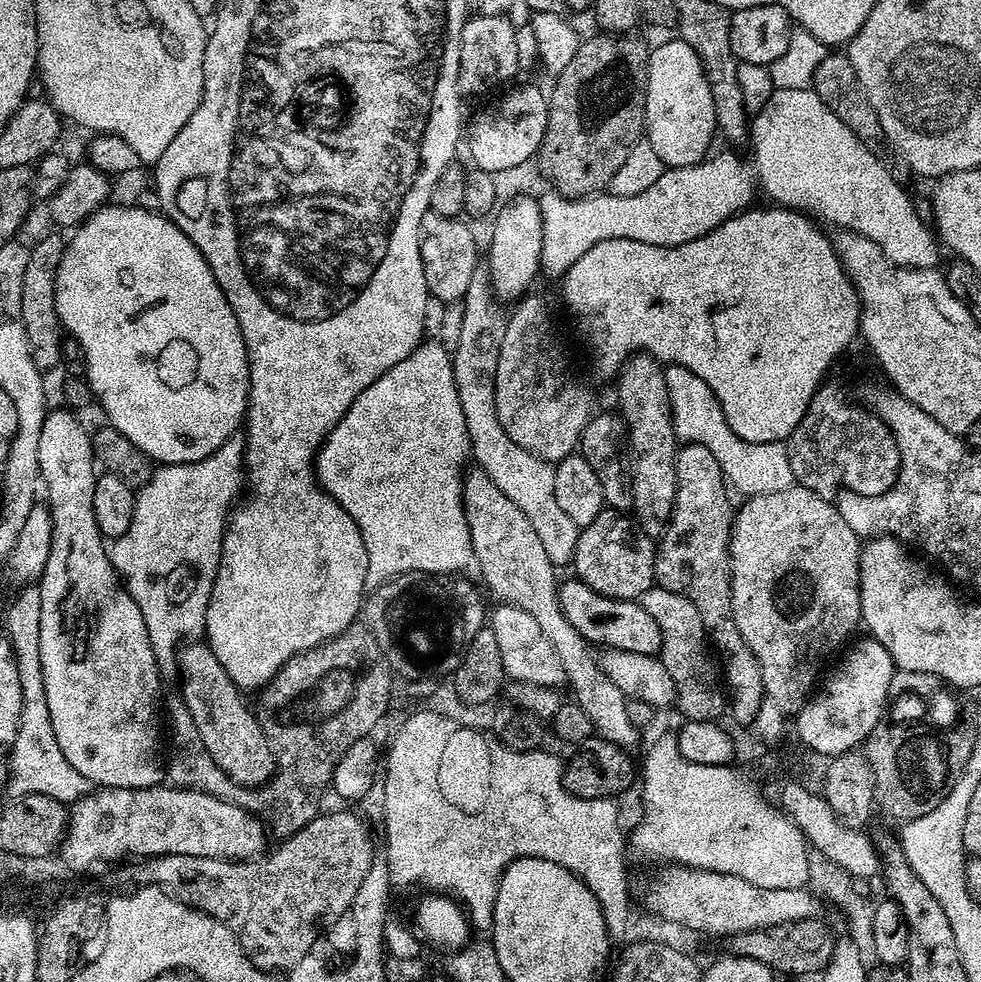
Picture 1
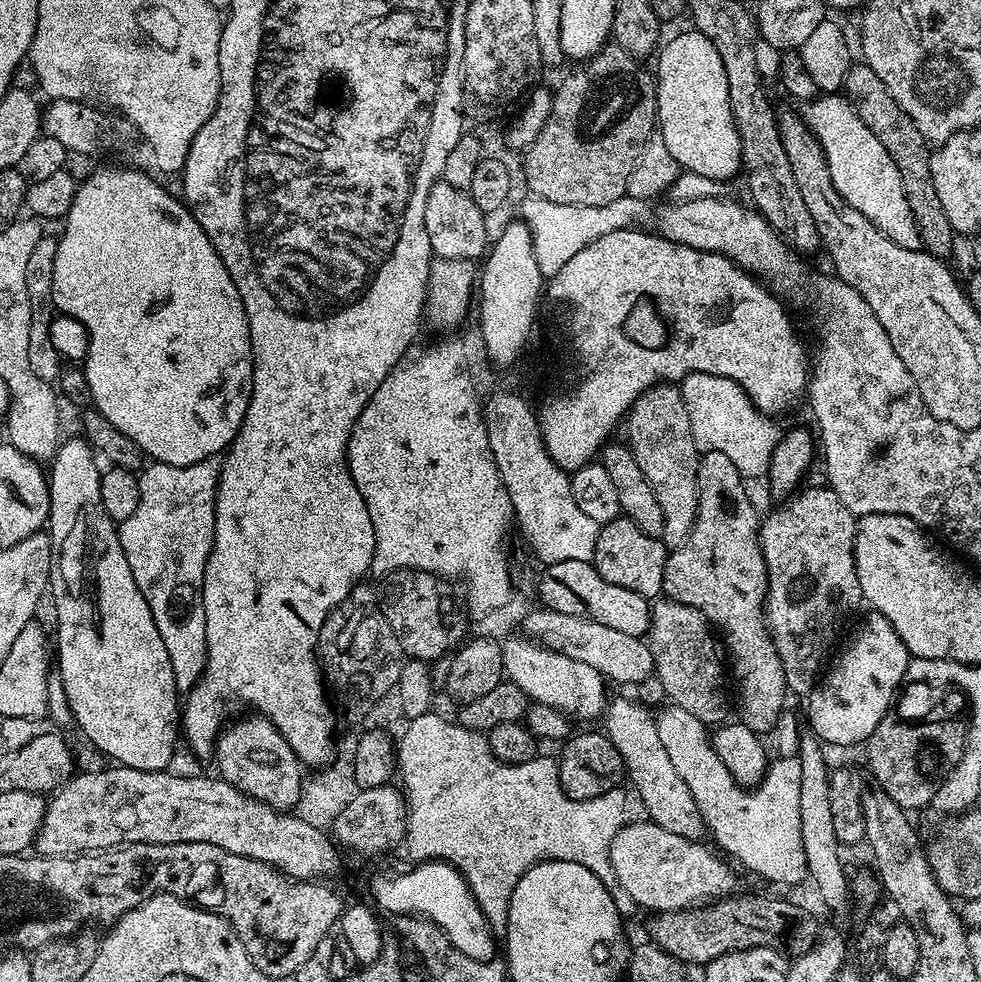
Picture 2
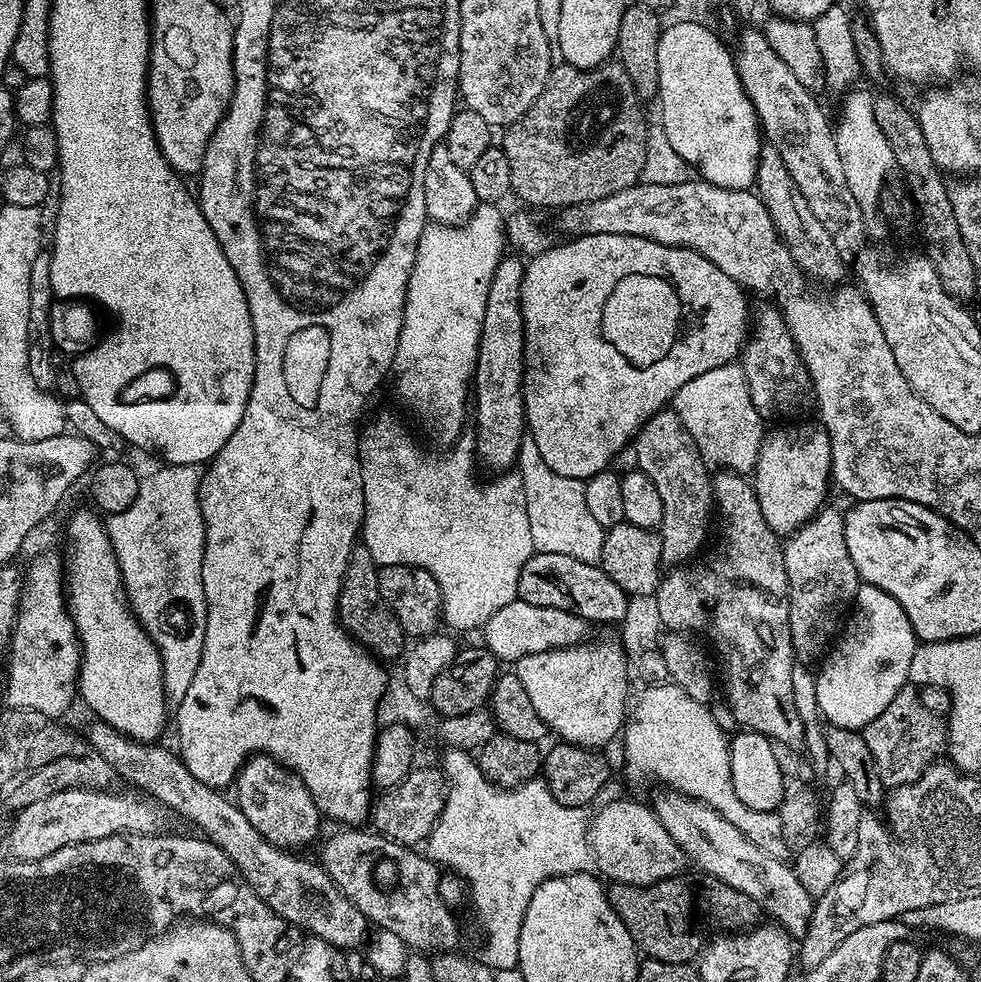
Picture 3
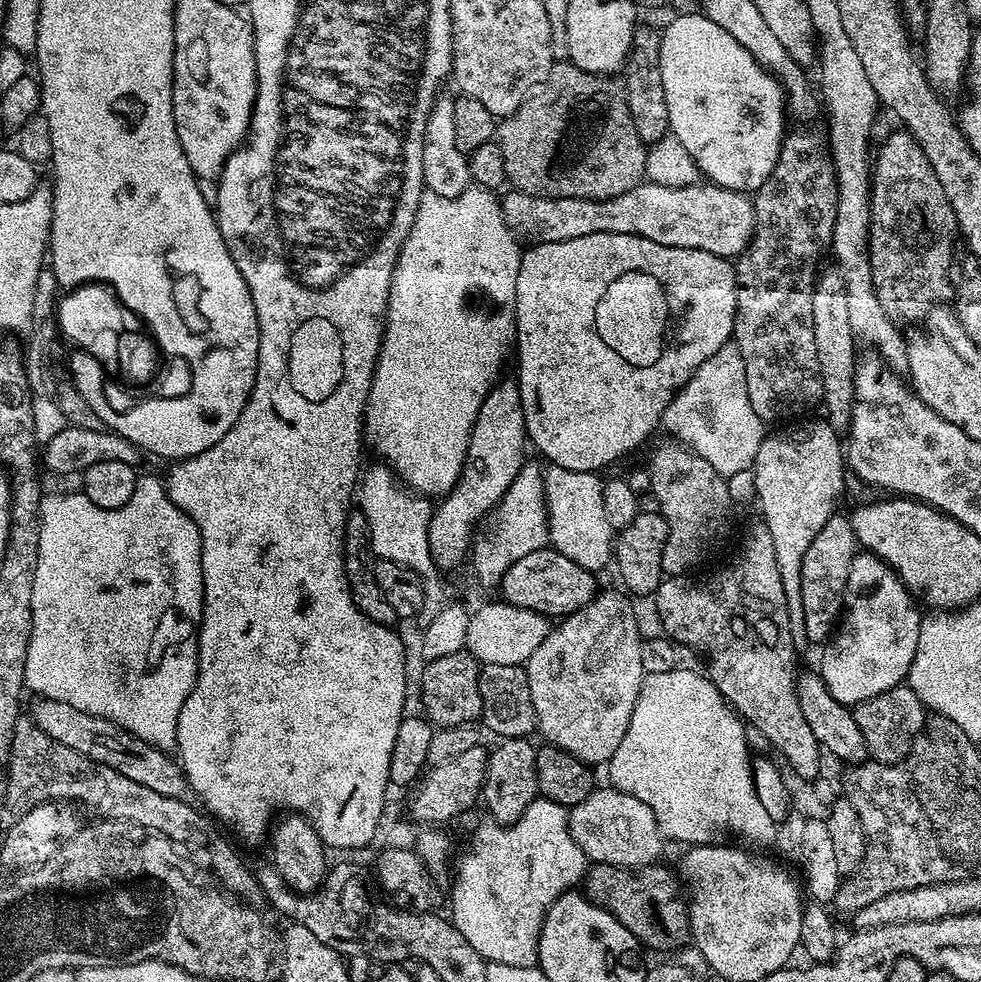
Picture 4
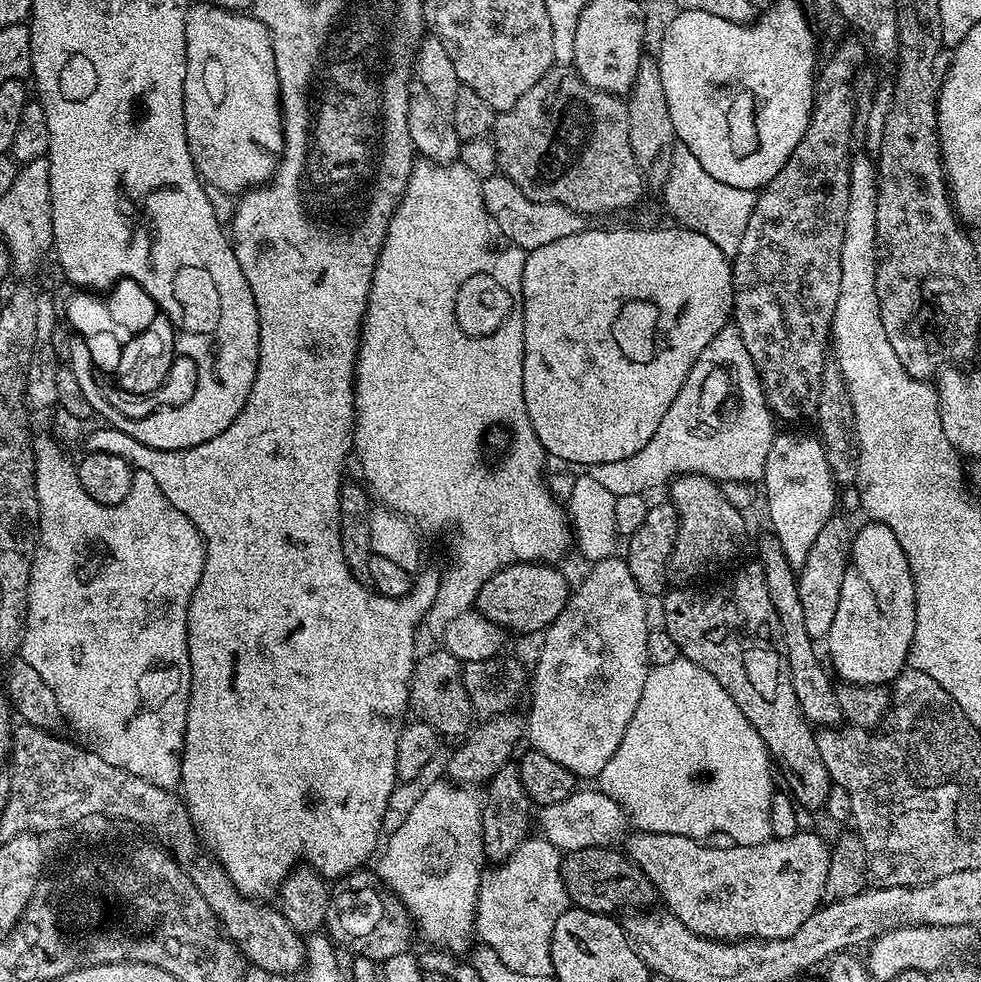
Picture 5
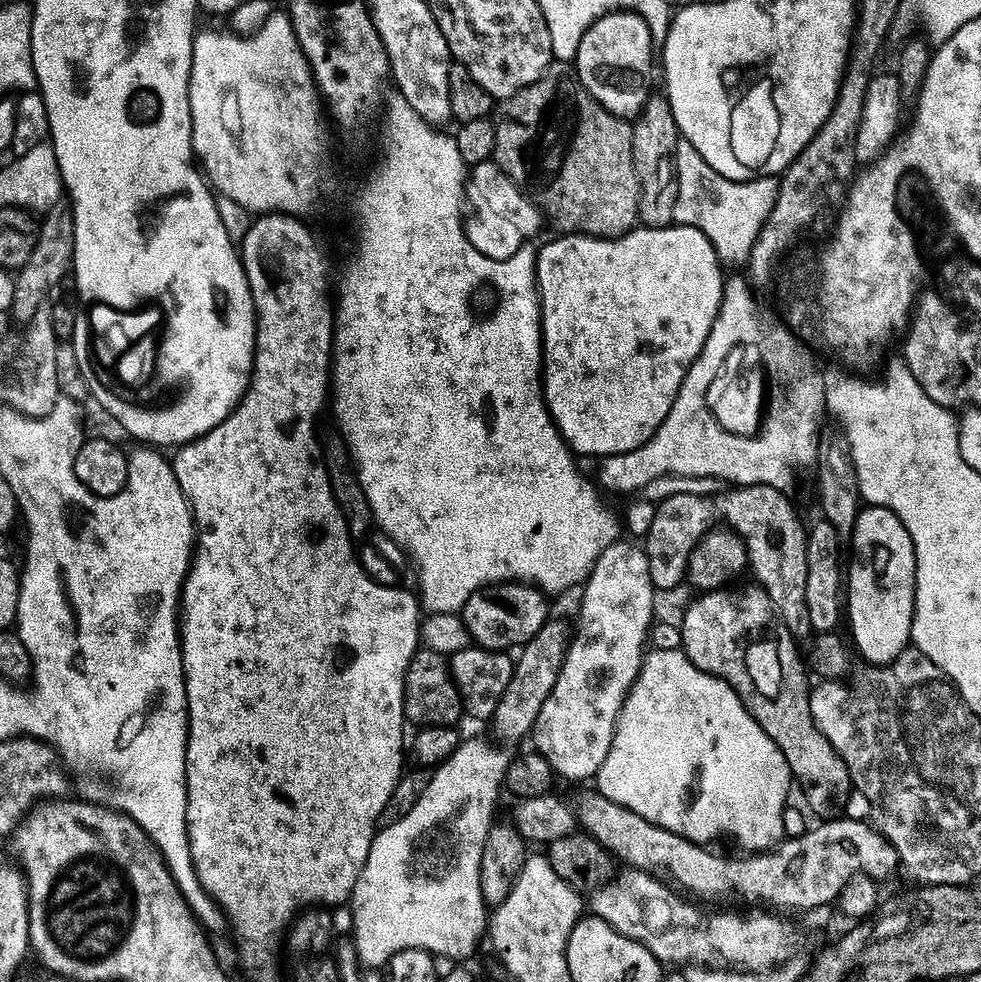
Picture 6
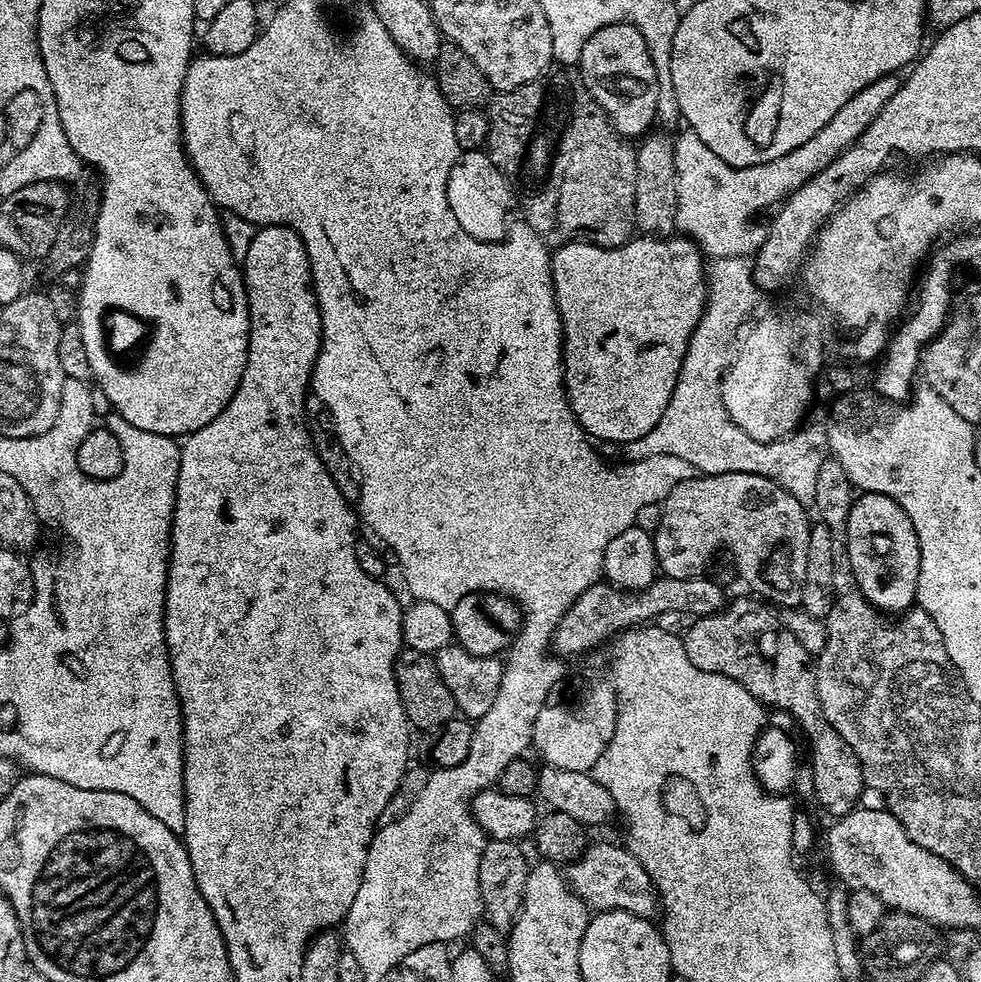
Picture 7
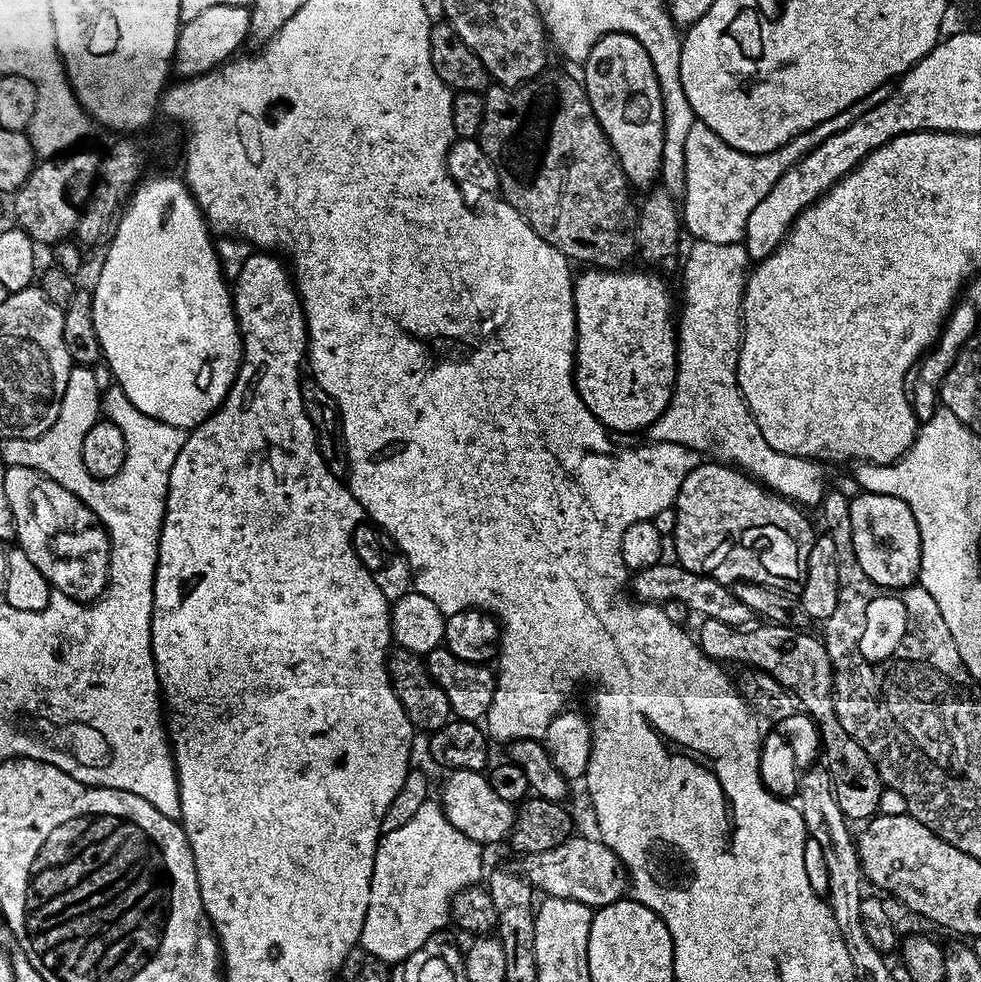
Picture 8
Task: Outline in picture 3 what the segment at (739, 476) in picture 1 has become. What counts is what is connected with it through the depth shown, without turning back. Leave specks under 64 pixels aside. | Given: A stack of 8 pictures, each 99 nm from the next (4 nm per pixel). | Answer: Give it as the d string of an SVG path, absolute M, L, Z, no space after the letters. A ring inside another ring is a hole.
M743 363L714 366L714 370L706 370L706 374L692 376L690 382L678 390L671 407L709 465L717 464L717 469L741 474L753 471L766 426L750 398Z

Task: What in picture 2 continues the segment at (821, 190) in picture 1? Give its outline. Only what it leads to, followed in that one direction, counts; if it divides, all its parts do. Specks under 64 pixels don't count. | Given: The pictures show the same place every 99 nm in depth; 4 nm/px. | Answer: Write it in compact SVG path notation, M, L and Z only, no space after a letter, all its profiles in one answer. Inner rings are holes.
M820 94L803 105L802 120L809 133L820 145L824 163L828 169L828 177L832 179L834 190L849 204L862 218L870 218L872 225L886 238L898 242L898 246L920 248L920 235L914 222L914 214L910 214L910 205L906 203L906 194L902 190L902 178L898 178L898 166L894 166L894 158L886 154L886 146L874 138L870 126L866 126L858 118L852 108L852 103L840 94Z

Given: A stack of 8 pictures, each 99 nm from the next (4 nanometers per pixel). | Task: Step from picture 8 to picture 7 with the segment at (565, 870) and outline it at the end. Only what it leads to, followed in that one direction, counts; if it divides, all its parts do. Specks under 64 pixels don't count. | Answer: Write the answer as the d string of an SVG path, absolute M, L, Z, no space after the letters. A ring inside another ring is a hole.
M589 843L575 862L567 865L566 879L576 897L596 912L622 910L635 916L655 917L658 912L658 888L652 875L627 847L616 844Z

